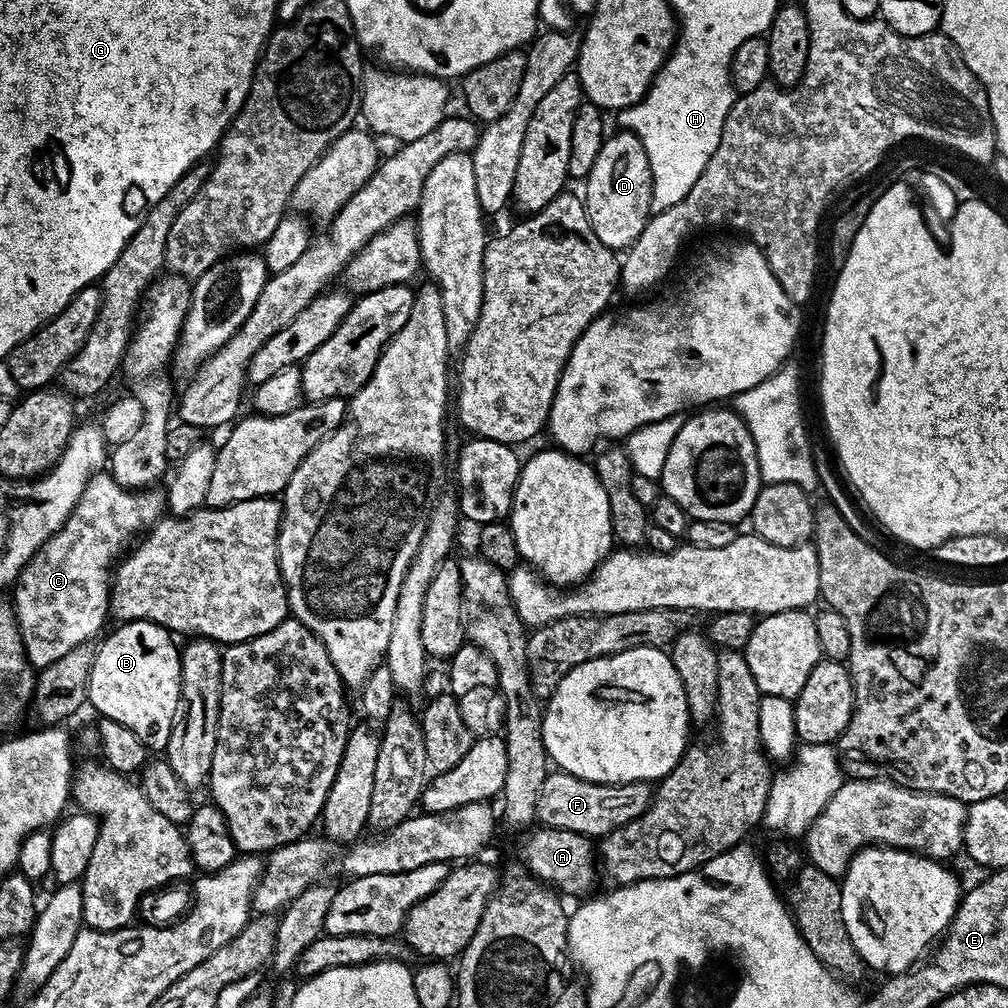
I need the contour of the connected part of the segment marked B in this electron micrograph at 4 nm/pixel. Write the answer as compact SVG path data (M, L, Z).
M130 620L116 627L120 628L114 629L108 637L105 635L99 641L88 679L87 703L93 704L103 719L122 722L122 726L134 730L145 748L167 749L174 714L180 701L180 648L172 641L175 640L173 633L149 620Z

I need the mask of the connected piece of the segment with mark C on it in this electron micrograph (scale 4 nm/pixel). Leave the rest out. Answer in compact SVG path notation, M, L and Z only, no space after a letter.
M101 470L88 479L87 486L82 490L82 498L74 506L70 518L66 518L61 528L29 558L28 565L20 571L14 585L16 625L20 628L24 653L28 655L33 669L50 666L50 662L70 654L74 646L87 644L101 635L104 615L107 617L110 612L110 573L114 565L125 555L129 545L141 534L147 533L165 512L166 496L159 487L153 486L147 490L124 488L108 470Z

